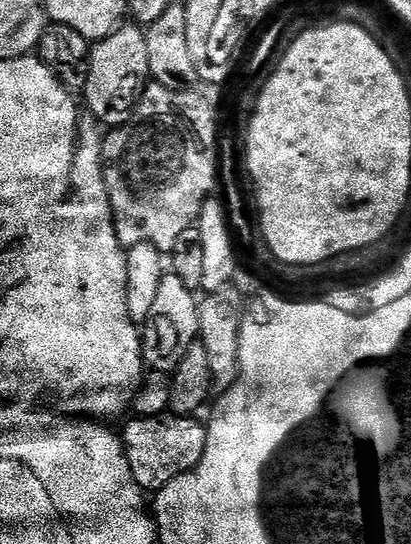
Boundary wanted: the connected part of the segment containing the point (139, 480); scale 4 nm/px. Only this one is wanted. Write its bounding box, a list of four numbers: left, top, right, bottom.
[121,415,207,491]

